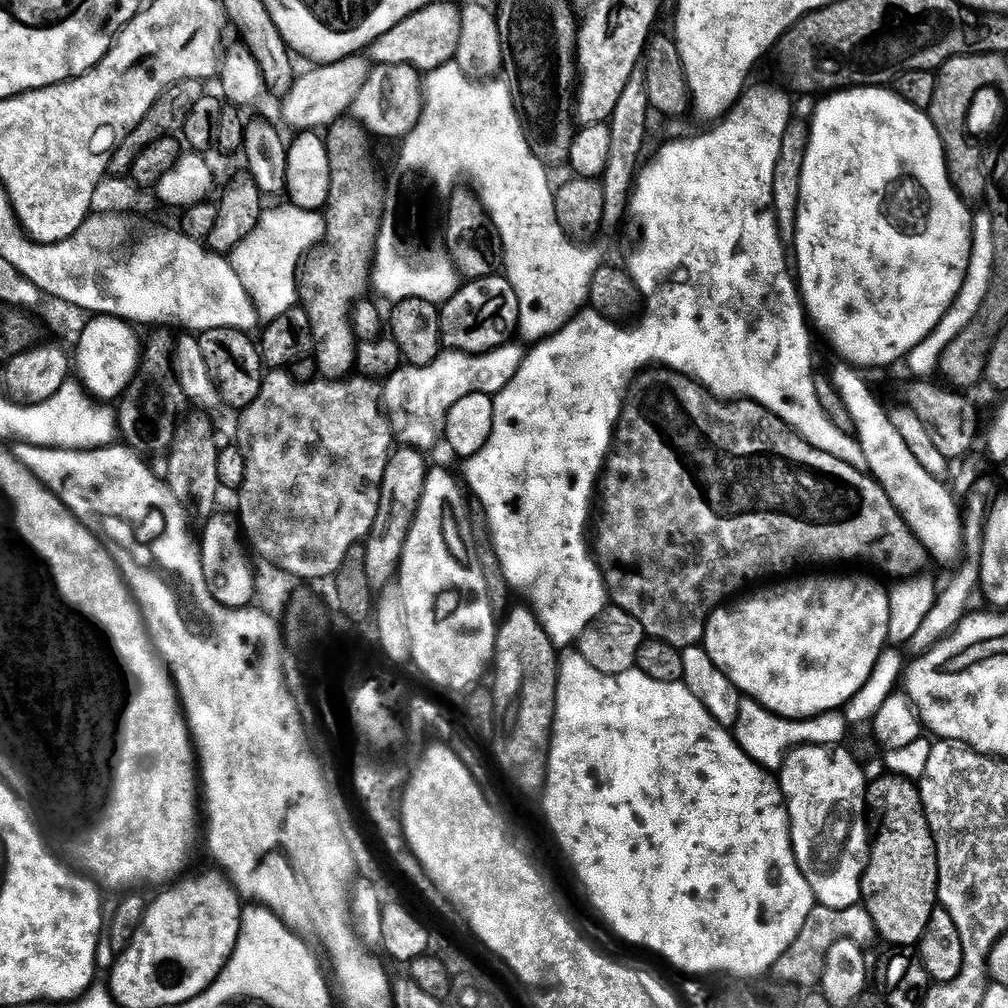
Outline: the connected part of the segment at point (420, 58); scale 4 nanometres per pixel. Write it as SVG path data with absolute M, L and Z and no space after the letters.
M434 2L422 10L407 16L394 30L387 30L370 45L370 60L373 65L402 66L408 64L421 74L427 74L443 66L460 51L461 9L452 4Z

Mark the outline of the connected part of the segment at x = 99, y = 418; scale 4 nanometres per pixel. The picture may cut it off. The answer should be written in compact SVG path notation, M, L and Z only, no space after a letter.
M65 379L64 385L54 393L49 400L29 403L28 406L32 412L23 412L20 406L15 412L12 412L12 420L8 420L8 428L12 428L13 437L20 442L27 444L38 444L42 448L104 448L111 445L118 436L118 416L115 411L112 412L107 403L97 402L84 391L84 385L79 379Z

